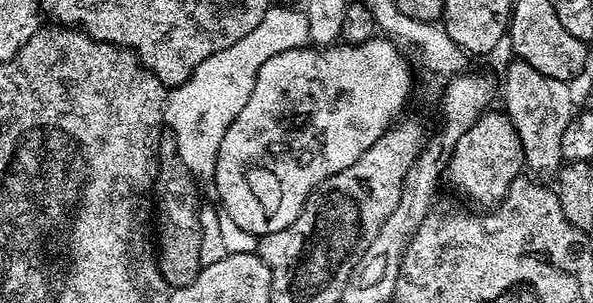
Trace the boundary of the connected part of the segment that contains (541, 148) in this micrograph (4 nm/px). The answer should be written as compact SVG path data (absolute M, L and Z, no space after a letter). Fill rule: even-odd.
M516 58L510 61L505 68L505 81L501 84L501 92L499 88L499 96L505 99L503 111L518 132L524 152L524 167L533 172L556 173L563 163L560 138L575 116L570 85L564 80L539 74L539 70L527 62Z

